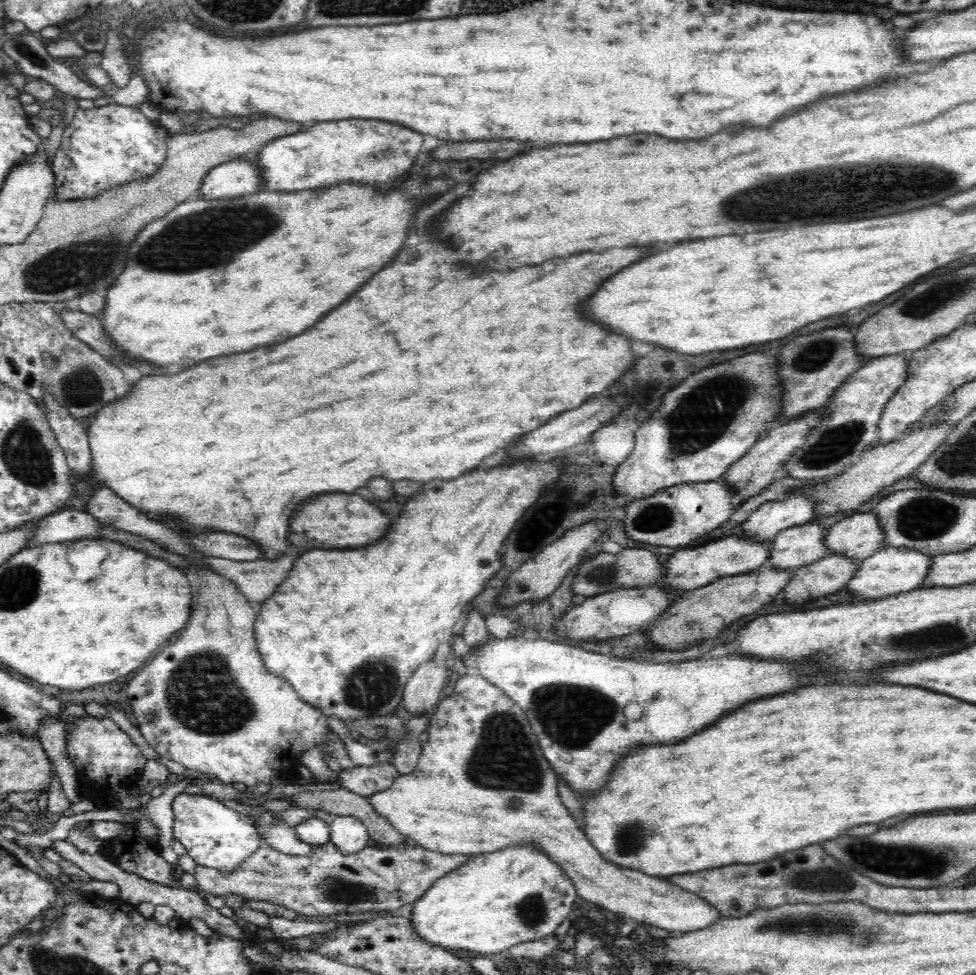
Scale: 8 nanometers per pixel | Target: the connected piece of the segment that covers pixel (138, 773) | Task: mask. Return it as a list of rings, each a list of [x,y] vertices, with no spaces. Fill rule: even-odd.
[[[91,715],[80,717],[74,729],[66,734],[65,754],[74,764],[82,790],[81,798],[97,802],[98,810],[138,810],[146,806],[154,795],[136,791],[140,786],[147,759],[132,738],[112,721],[110,717],[98,719]]]

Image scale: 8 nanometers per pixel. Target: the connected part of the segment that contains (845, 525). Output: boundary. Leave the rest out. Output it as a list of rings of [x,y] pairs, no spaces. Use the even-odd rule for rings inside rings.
[[[852,512],[850,516],[844,518],[841,522],[834,524],[825,534],[826,549],[831,554],[844,555],[852,561],[862,562],[866,558],[875,554],[885,545],[883,544],[883,531],[880,527],[880,521],[878,517],[874,515],[874,512]]]

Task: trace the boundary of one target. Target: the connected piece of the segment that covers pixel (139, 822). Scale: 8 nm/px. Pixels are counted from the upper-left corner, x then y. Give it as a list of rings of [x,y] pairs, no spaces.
[[[140,817],[138,819],[130,820],[130,822],[120,821],[122,824],[123,833],[115,838],[112,844],[116,844],[118,847],[114,849],[110,847],[102,847],[99,851],[110,862],[117,864],[122,870],[131,872],[140,878],[146,878],[150,882],[157,882],[158,884],[171,885],[176,888],[183,888],[178,883],[178,870],[173,865],[170,865],[163,857],[160,849],[160,831],[158,827],[146,819],[146,817]]]

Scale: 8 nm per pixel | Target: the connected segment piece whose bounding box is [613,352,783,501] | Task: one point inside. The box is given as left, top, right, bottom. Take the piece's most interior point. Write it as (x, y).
(711, 420)

